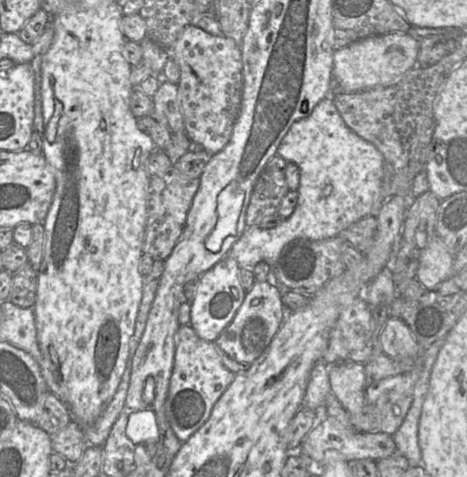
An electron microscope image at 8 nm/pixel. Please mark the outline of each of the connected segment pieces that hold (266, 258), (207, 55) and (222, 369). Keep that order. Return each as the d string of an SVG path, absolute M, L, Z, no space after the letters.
M331 94L322 99L308 117L292 124L282 139L276 154L299 167L300 181L297 189L297 204L291 216L280 225L269 229L262 229L258 226L247 227L233 244L227 257L234 258L240 267L251 268L252 271L253 267L262 261L274 268L282 249L296 239L318 241L333 238L354 222L371 215L376 210L376 200L382 185L384 164L382 153L345 124Z
M189 24L167 50L180 69L177 85L185 133L193 148L201 148L212 156L229 142L240 109L243 86L240 46L231 38L214 36Z
M180 325L175 336L175 355L165 412L168 422L183 443L210 417L215 403L232 383L235 373L228 370L213 342L201 339L191 325Z

